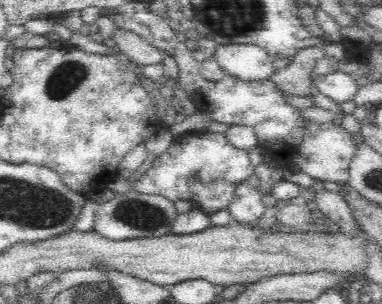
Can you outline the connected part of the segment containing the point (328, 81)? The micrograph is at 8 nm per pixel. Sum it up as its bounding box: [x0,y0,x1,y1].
[312,71,361,105]

